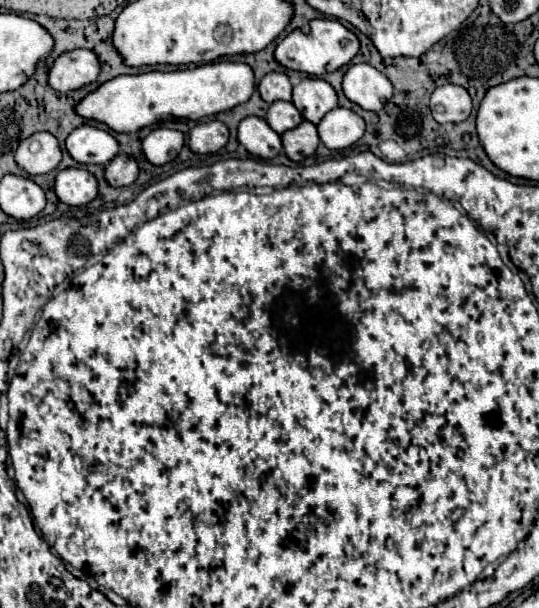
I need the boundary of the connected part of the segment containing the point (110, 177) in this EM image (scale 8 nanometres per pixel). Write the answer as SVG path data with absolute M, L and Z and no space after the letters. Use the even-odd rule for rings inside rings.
M119 152L105 166L105 180L107 180L109 186L115 186L115 188L121 188L121 186L135 182L137 174L139 174L139 166L137 166L135 158L125 154L125 152Z

